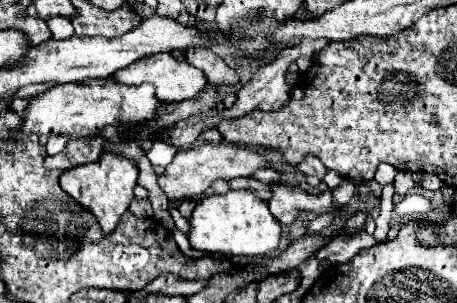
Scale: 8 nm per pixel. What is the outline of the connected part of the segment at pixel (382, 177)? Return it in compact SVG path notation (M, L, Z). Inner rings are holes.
M381 163L376 170L374 179L383 187L392 183L397 173L398 170L393 166L386 163Z

